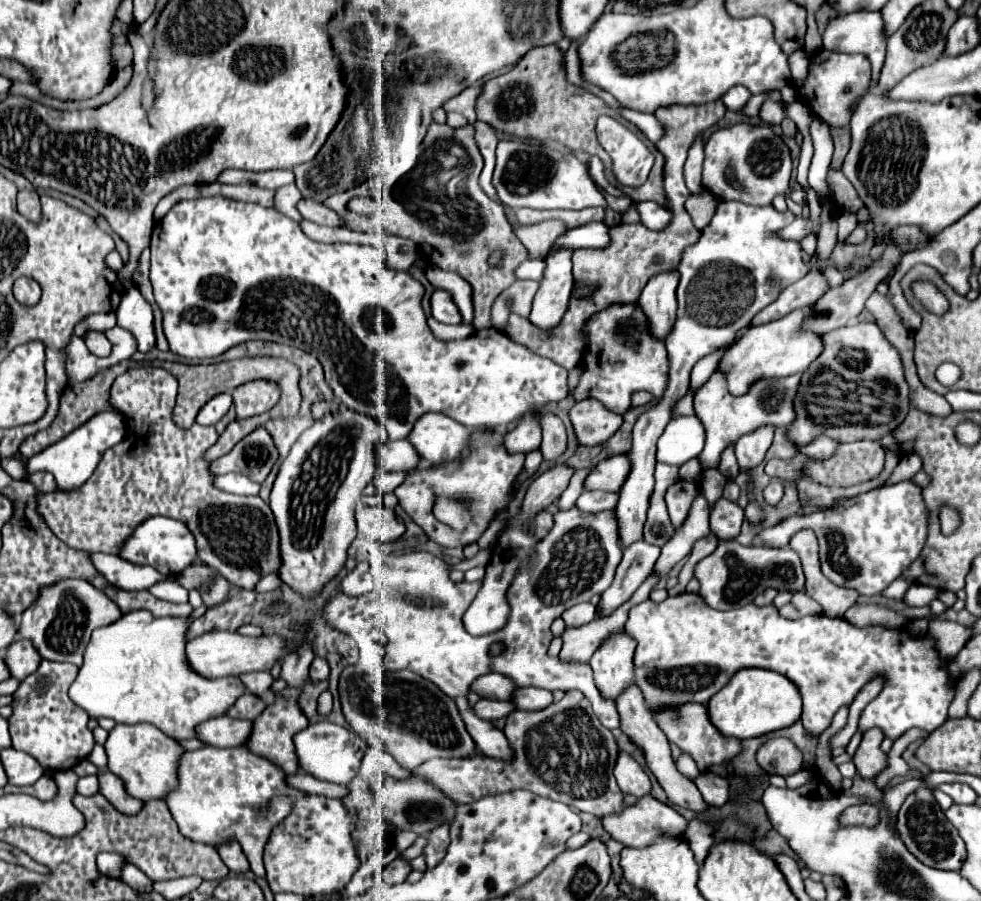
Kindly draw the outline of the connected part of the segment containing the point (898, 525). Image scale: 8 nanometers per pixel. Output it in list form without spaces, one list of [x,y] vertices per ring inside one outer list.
[[[903,480],[845,500],[841,506],[807,516],[791,516],[773,528],[761,528],[759,540],[771,548],[785,548],[797,530],[809,528],[821,546],[823,574],[837,586],[873,596],[883,592],[919,558],[925,546],[927,526],[929,510],[923,502],[923,488],[911,480]]]

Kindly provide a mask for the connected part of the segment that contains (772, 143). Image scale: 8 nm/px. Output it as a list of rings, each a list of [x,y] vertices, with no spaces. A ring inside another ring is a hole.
[[[735,124],[721,128],[711,134],[705,144],[705,162],[703,162],[703,186],[721,200],[737,200],[753,206],[771,206],[775,196],[783,196],[791,180],[791,152],[787,144],[769,128],[755,124]],[[727,166],[735,168],[741,190],[727,184],[723,172]]]

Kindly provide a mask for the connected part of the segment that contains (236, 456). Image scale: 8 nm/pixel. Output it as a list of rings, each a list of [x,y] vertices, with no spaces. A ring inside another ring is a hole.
[[[257,428],[255,432],[245,436],[229,454],[217,458],[211,464],[211,470],[213,474],[239,472],[239,474],[249,476],[253,482],[261,484],[269,476],[277,458],[279,454],[277,454],[273,438],[269,436],[265,428]]]

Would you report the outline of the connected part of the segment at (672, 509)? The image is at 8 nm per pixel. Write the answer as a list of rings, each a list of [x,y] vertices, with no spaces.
[[[679,480],[667,490],[665,502],[667,502],[669,516],[671,516],[671,522],[675,528],[679,528],[685,522],[685,518],[689,514],[689,506],[691,506],[693,498],[697,496],[697,492],[699,492],[699,486],[695,482],[687,482],[687,480]]]

